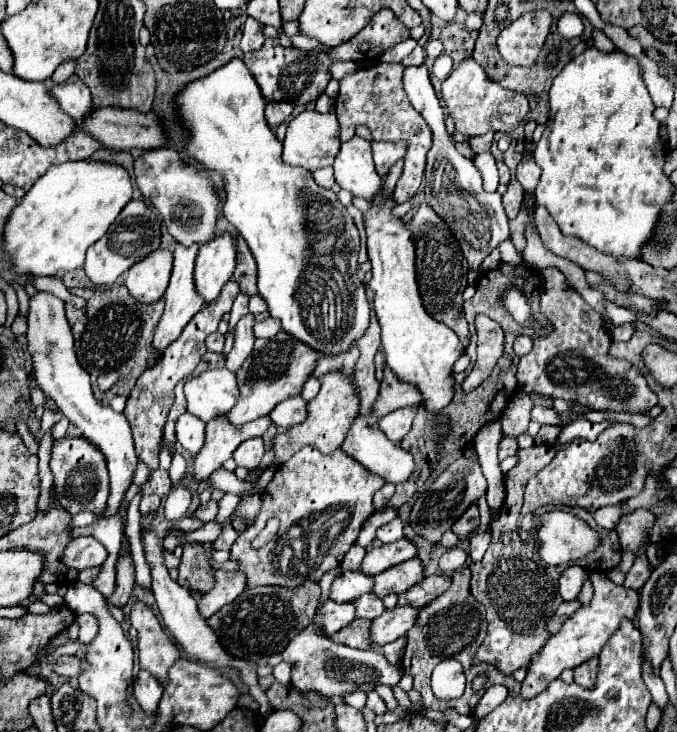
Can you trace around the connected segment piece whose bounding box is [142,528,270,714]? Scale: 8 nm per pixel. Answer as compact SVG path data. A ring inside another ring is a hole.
M146 528L142 530L142 544L144 544L144 554L146 554L146 562L150 566L150 572L152 572L152 590L154 590L154 596L156 596L156 604L160 608L160 614L162 614L162 620L166 624L166 628L174 634L176 642L186 650L186 654L194 660L200 660L200 662L206 662L206 664L212 664L216 668L220 666L232 666L232 668L238 668L246 686L250 688L250 696L254 700L258 700L260 704L260 714L268 714L270 712L270 704L268 704L268 698L264 694L264 690L258 686L258 676L256 672L248 666L248 662L244 660L236 660L232 658L222 646L220 646L220 640L218 636L212 632L212 628L206 624L204 618L200 618L198 614L198 608L196 608L196 600L192 598L192 594L182 588L176 580L170 578L168 574L168 568L164 566L164 546L156 534L156 530L152 528Z

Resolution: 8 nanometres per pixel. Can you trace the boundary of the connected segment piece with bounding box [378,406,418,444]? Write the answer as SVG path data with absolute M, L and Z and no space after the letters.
M416 406L398 408L396 412L380 418L380 420L378 420L378 426L380 426L380 430L384 430L384 434L386 434L392 442L400 444L400 440L402 440L402 438L408 434L408 430L412 428L412 420L414 420L414 416L416 416L416 410L418 410Z

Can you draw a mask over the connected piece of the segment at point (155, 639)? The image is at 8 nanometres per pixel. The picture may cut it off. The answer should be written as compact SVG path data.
M136 602L132 606L130 624L138 630L140 668L148 670L162 684L166 684L168 670L180 656L178 648L174 646L173 642L170 642L170 638L162 630L158 618L154 616L154 612L146 604Z

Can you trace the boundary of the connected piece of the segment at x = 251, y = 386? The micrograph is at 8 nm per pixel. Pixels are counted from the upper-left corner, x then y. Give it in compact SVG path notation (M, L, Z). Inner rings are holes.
M278 332L274 338L260 338L256 340L250 356L244 360L240 370L236 370L236 380L240 388L240 398L232 410L228 410L224 416L232 426L242 426L246 422L252 422L256 418L268 416L270 410L286 400L288 396L300 394L304 382L310 378L316 360L322 354L312 350L310 346L302 344L300 340L292 338L286 332Z

